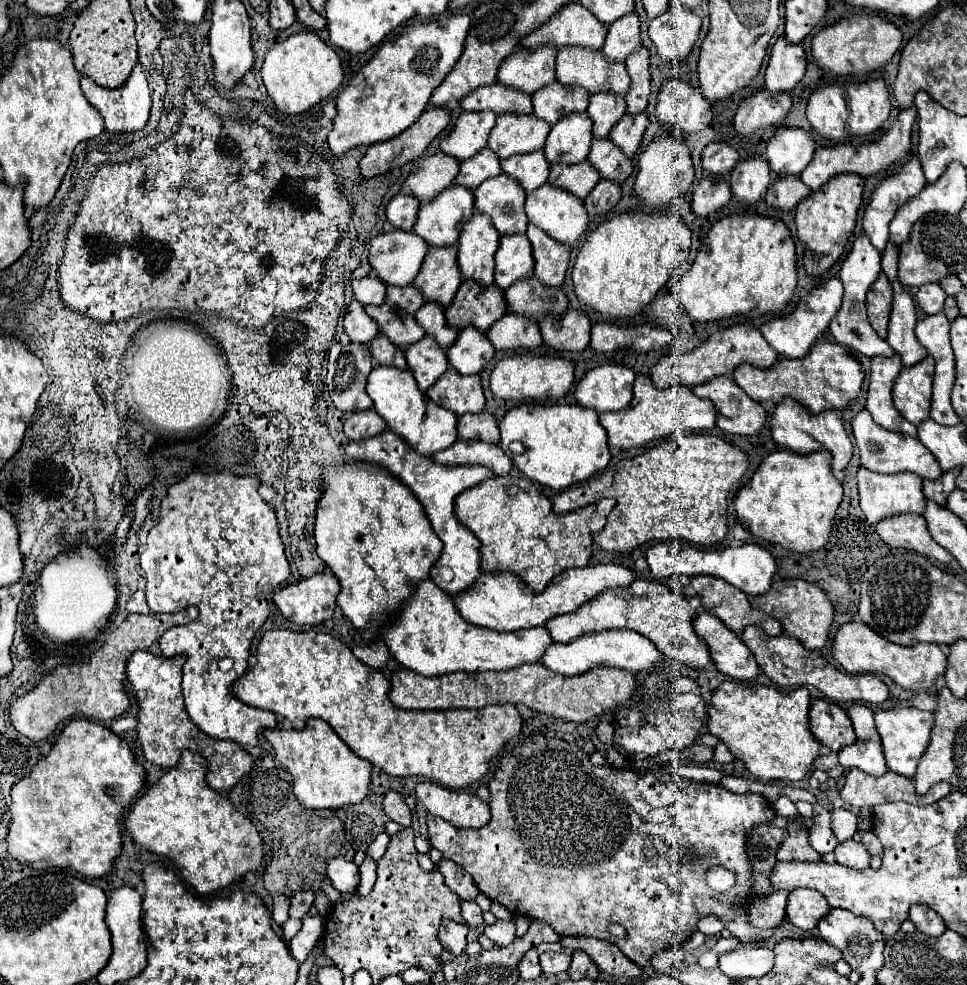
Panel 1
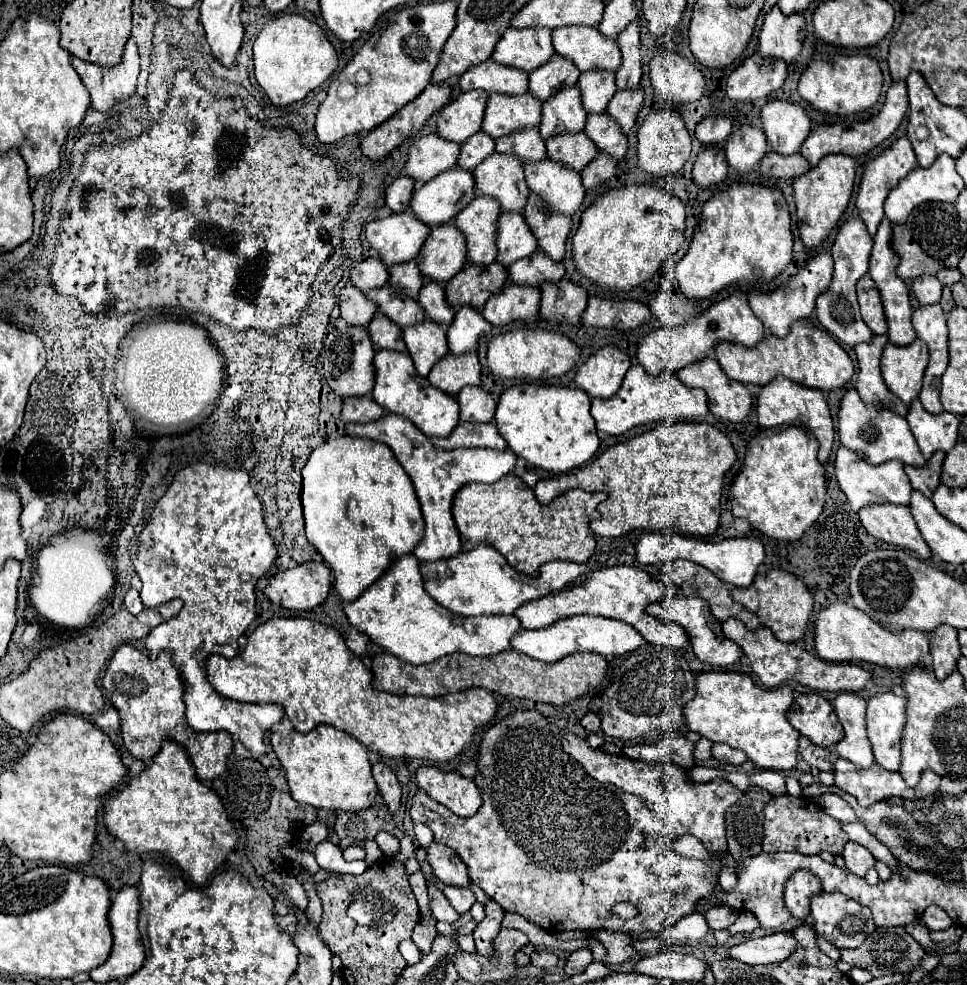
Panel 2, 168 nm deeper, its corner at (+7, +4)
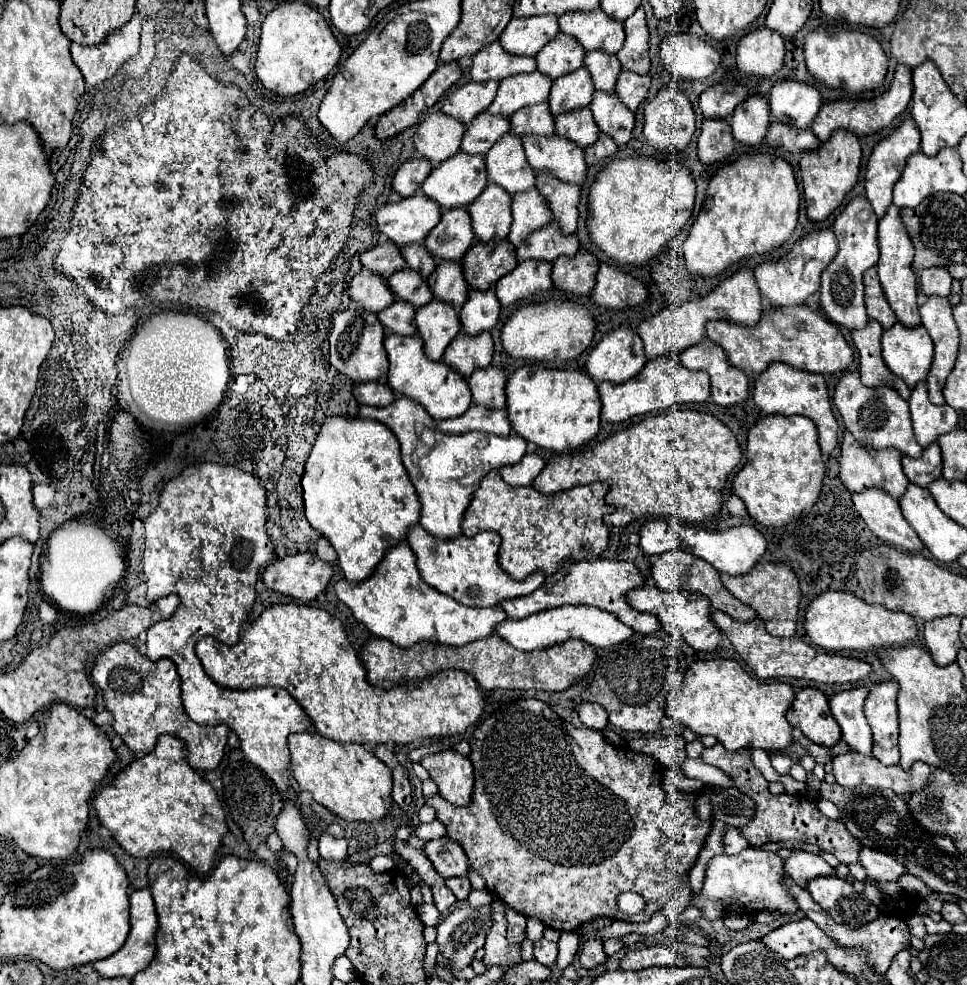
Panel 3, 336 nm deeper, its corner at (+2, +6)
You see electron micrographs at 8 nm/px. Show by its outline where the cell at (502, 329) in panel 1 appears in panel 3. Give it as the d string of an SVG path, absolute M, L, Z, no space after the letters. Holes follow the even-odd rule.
M523 260L517 264L517 268L509 274L505 274L497 284L495 292L501 302L501 306L511 306L517 300L535 298L543 290L551 288L551 268L553 264L543 260Z

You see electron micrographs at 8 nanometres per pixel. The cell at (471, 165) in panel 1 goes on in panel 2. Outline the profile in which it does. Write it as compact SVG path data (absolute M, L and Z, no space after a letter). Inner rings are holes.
M476 132L472 138L468 138L462 144L460 158L458 158L456 166L466 172L474 172L474 168L480 162L484 162L492 152L494 152L494 140L484 132Z

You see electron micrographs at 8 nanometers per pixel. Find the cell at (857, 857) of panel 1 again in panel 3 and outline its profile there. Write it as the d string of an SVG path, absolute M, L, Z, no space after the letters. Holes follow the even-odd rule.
M861 848L859 862L865 866L867 876L877 882L897 882L903 874L907 874L907 868L899 864L893 856L877 852L873 848Z

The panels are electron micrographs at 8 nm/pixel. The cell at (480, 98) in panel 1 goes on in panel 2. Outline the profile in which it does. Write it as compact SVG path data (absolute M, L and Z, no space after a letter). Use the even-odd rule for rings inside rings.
M488 58L484 64L478 64L460 76L460 90L484 90L488 94L520 96L528 92L528 74L496 64L492 58Z

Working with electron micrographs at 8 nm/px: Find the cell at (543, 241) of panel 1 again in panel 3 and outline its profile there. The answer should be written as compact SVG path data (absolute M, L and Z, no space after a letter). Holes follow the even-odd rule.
M549 172L537 174L537 190L545 196L553 210L553 220L561 226L565 234L573 234L577 230L579 220L579 186L565 184Z

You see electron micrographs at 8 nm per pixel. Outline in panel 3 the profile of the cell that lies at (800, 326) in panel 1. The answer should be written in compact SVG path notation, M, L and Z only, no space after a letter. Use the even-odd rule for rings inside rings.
M831 228L815 230L815 232L807 234L805 238L799 238L793 244L793 248L779 260L763 262L763 264L755 266L755 278L759 284L761 296L765 296L765 300L775 308L805 304L807 296L811 296L819 290L821 272L829 266L829 262L833 260L835 254L837 254L837 238Z

